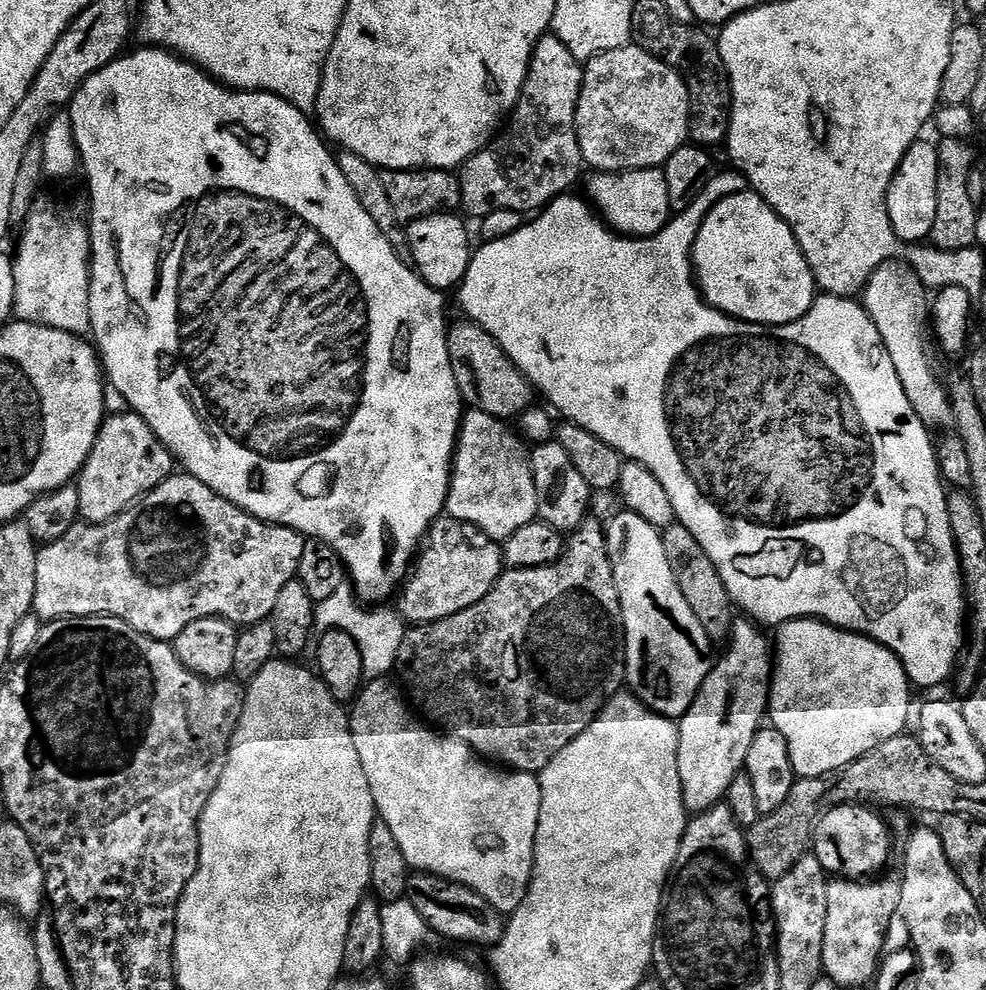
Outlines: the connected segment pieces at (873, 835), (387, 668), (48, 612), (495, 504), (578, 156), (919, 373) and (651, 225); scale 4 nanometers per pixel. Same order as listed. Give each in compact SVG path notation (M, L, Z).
M843 804L815 821L811 851L829 877L863 882L883 873L880 871L892 856L892 836L883 818L872 811L876 810L859 804Z
M344 583L335 594L319 601L313 609L315 633L323 634L338 628L354 639L362 656L363 672L367 681L383 679L395 669L398 650L401 649L402 640L408 629L404 618L397 611L384 607L388 606L365 606L357 598L355 589L349 583Z
M173 474L167 476L157 488L147 492L142 499L130 505L122 514L110 518L110 522L101 524L77 522L70 530L66 530L66 534L62 534L62 538L58 538L58 542L43 545L38 551L38 579L34 581L32 612L44 622L87 616L113 616L134 626L138 634L169 642L175 641L176 636L182 634L186 626L190 626L190 622L198 622L202 618L211 616L229 620L231 624L237 626L257 624L271 617L274 606L278 603L278 594L286 587L286 582L297 579L305 543L305 537L293 528L281 524L267 524L265 520L250 515L246 510L234 506L234 502L210 490L206 482L198 482L198 478L187 474Z
M469 409L460 421L460 436L456 440L456 454L452 458L452 481L448 487L447 515L459 520L461 525L478 526L489 539L503 542L510 534L537 519L537 487L531 466L531 457L525 441L505 421Z
M545 34L536 43L520 101L506 127L459 169L465 213L475 218L494 214L494 210L532 214L571 189L568 187L579 178L580 168L585 167L576 133L576 107L583 81L582 61L574 58L556 35Z
M893 258L878 266L878 270L874 270L874 274L868 279L868 284L863 290L862 303L874 326L878 326L878 334L882 334L882 342L894 362L894 370L898 370L898 382L902 382L902 390L906 390L906 398L910 398L910 406L914 406L923 424L927 424L929 429L936 430L943 424L946 426L952 424L952 401L945 381L940 381L940 376L936 373L931 358L928 357L928 344L924 341L924 326L926 330L926 317L930 312L930 304L928 300L924 301L924 295L926 295L925 286L914 270L906 263Z
M643 168L633 172L596 172L588 180L587 199L594 205L609 228L622 236L639 238L658 234L662 227L662 172L658 168Z

